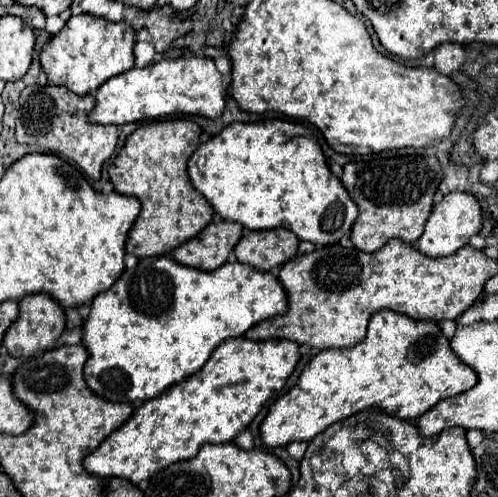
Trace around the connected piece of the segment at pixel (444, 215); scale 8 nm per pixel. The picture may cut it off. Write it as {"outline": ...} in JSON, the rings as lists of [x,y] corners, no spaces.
{"outline":[[[460,191],[448,193],[444,195],[440,203],[432,207],[424,233],[418,239],[418,251],[426,257],[446,257],[458,251],[460,247],[464,247],[468,239],[480,231],[480,227],[482,227],[482,215],[480,215],[480,205],[476,197],[470,193],[460,193]]]}

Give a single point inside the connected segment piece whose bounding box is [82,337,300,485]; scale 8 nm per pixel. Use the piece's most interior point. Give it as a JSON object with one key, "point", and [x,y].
{"point":[213,406]}

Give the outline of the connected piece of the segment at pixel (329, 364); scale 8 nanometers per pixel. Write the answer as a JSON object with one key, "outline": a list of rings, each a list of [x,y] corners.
{"outline":[[[380,311],[372,315],[364,341],[352,349],[320,351],[304,367],[298,383],[270,407],[260,425],[260,439],[266,447],[312,441],[330,425],[364,409],[380,409],[396,419],[414,421],[438,401],[472,389],[476,381],[476,373],[452,353],[436,323]]]}

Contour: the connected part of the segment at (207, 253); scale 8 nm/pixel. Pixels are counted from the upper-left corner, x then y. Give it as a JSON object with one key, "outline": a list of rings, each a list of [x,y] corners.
{"outline":[[[230,221],[210,223],[194,239],[176,247],[172,257],[182,265],[200,271],[212,271],[226,263],[228,255],[234,251],[242,235],[244,227],[240,223],[230,223]]]}

